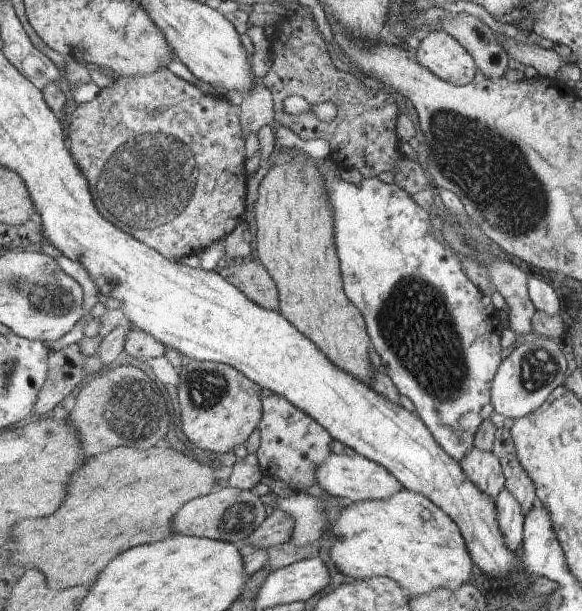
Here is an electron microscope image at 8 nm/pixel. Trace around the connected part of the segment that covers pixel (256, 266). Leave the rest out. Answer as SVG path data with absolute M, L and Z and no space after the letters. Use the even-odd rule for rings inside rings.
M260 260L244 262L241 266L213 268L222 278L228 277L233 286L244 292L253 302L270 311L281 311L281 299L277 283Z

